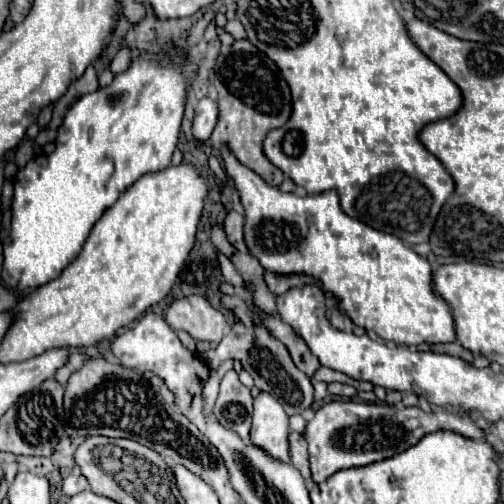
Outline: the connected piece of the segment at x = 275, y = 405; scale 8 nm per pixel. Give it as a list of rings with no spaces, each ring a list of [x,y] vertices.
[[[260,393],[254,399],[254,415],[250,429],[250,443],[268,451],[274,459],[290,461],[288,457],[288,415],[282,405],[268,393]]]

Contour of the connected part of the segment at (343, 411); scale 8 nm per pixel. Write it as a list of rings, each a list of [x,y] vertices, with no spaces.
[[[330,401],[322,405],[314,419],[306,421],[304,437],[308,441],[310,471],[314,483],[324,483],[332,473],[348,467],[362,467],[396,453],[406,451],[410,445],[418,443],[426,433],[434,431],[454,431],[468,439],[480,441],[484,437],[476,423],[458,413],[424,413],[420,407],[396,409],[392,405],[378,403],[356,403],[356,401]]]

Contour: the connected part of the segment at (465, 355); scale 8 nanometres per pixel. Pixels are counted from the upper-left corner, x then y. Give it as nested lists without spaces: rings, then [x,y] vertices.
[[[438,343],[438,345],[432,345],[432,351],[436,353],[446,353],[446,355],[452,355],[452,357],[458,357],[458,359],[464,359],[468,363],[472,363],[472,353],[468,349],[464,349],[460,343]]]

